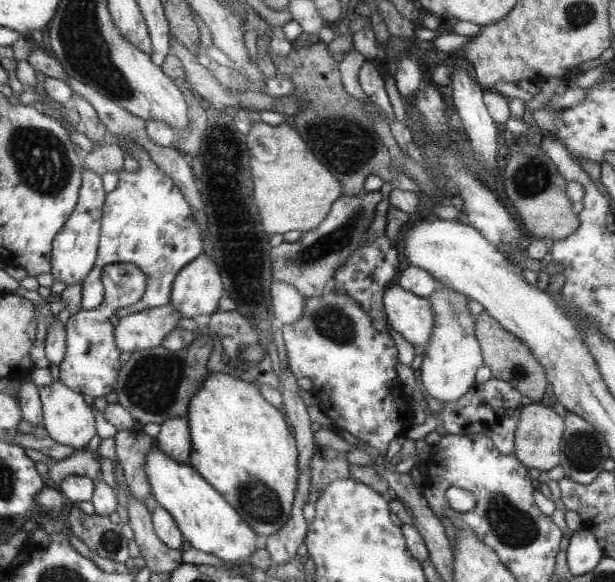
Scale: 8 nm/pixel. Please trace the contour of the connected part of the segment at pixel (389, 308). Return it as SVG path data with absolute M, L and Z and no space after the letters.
M396 283L384 292L383 303L391 328L400 332L410 344L426 348L435 330L431 301Z

